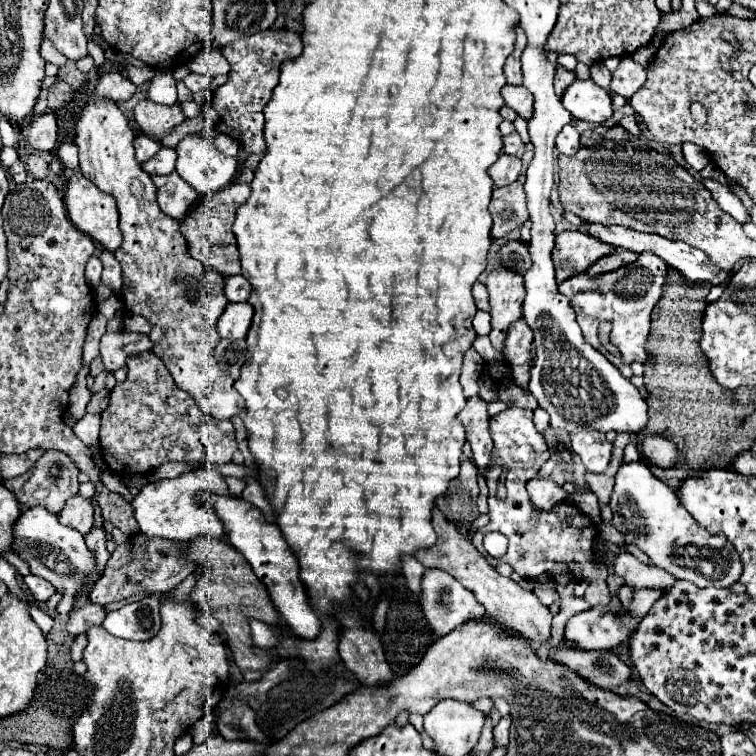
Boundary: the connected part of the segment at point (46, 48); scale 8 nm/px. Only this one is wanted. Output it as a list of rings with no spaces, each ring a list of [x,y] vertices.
[[[45,38],[41,45],[40,54],[47,63],[54,64],[58,68],[63,67],[67,62],[67,58],[59,53],[57,49],[55,49],[55,46],[53,45],[53,43],[51,43],[51,41]]]

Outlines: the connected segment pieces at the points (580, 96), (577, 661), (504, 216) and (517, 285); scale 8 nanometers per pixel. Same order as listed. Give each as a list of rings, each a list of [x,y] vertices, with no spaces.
[[[591,79],[575,81],[561,97],[563,107],[581,121],[589,123],[603,123],[613,115],[611,95],[595,85]]]
[[[551,651],[553,661],[567,665],[601,689],[617,689],[631,681],[631,669],[611,651]]]
[[[519,181],[493,191],[493,197],[489,203],[489,211],[493,217],[491,235],[503,237],[509,231],[513,231],[515,227],[521,227],[523,221],[529,217],[525,203],[527,203],[525,191]]]
[[[503,267],[495,269],[487,277],[487,291],[491,299],[491,343],[493,347],[503,353],[505,351],[505,335],[509,325],[521,319],[521,303],[525,297],[523,277],[519,273],[507,271]]]

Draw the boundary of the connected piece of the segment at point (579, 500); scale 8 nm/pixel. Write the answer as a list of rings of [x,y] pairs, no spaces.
[[[591,491],[585,493],[575,492],[570,495],[568,502],[582,509],[582,512],[590,516],[590,518],[600,517],[601,509],[598,504],[598,498]]]

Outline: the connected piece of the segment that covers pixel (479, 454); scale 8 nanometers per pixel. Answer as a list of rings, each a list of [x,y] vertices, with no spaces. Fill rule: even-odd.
[[[481,397],[467,399],[467,405],[457,415],[457,419],[463,423],[467,431],[467,441],[471,443],[475,465],[479,467],[479,473],[483,473],[491,465],[491,449],[493,449],[493,439],[489,435],[487,403]]]

